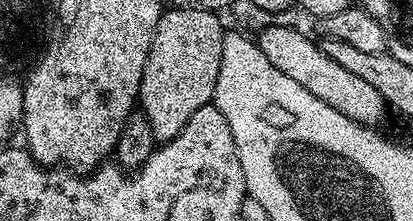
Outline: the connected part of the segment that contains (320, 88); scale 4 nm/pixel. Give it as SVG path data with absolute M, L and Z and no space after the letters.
M269 26L261 35L256 35L255 41L263 56L267 56L283 76L291 76L295 84L303 84L311 96L319 96L319 100L323 100L323 104L331 104L335 112L343 112L343 116L351 116L351 120L364 126L376 127L377 122L384 120L387 111L384 96L371 88L367 80L335 64L335 60L331 60L331 56L327 56L327 52L323 52L321 46L316 41L313 43L303 31L293 26Z

